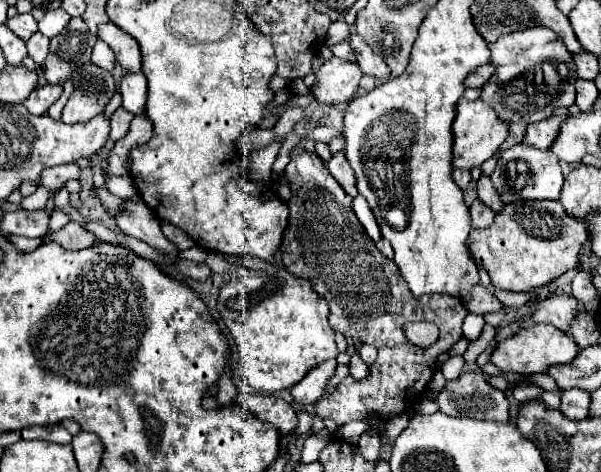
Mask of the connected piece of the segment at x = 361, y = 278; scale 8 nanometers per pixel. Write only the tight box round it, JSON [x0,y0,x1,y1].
[279,149,467,424]

